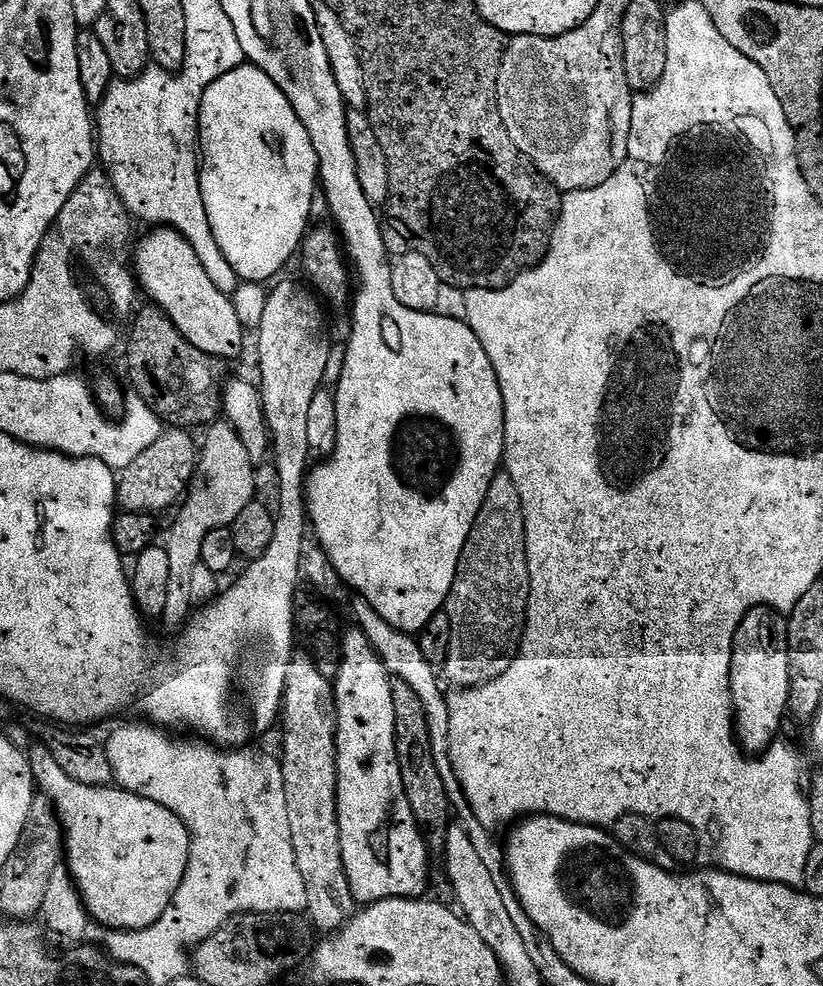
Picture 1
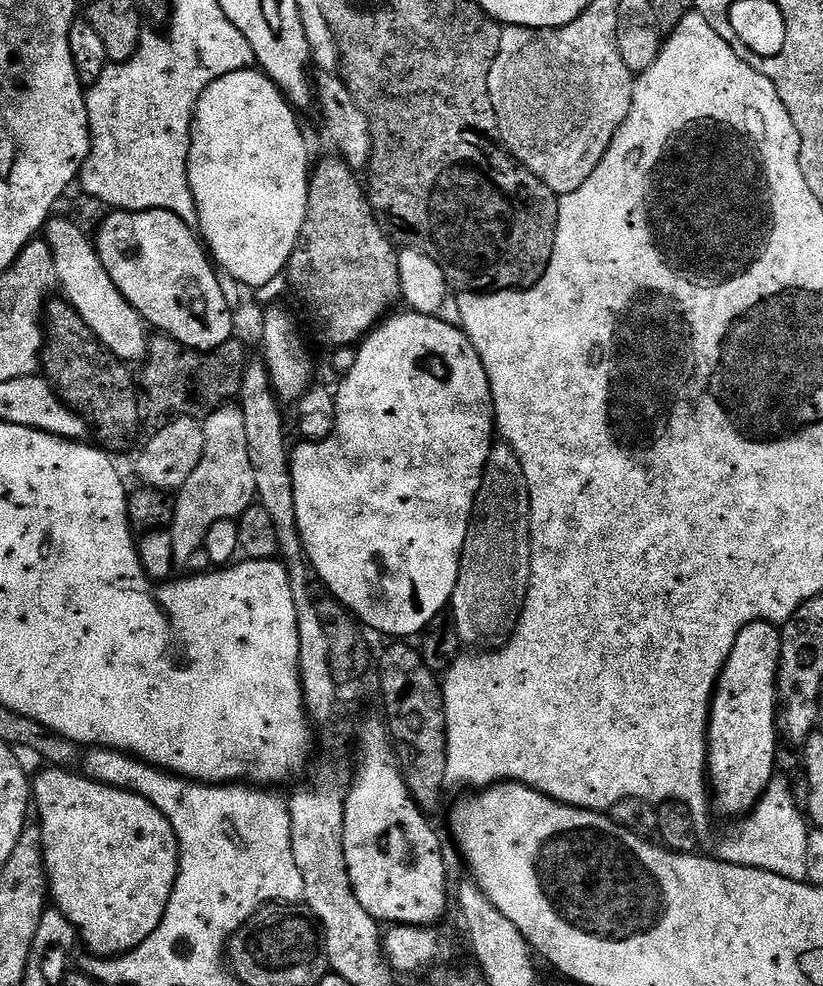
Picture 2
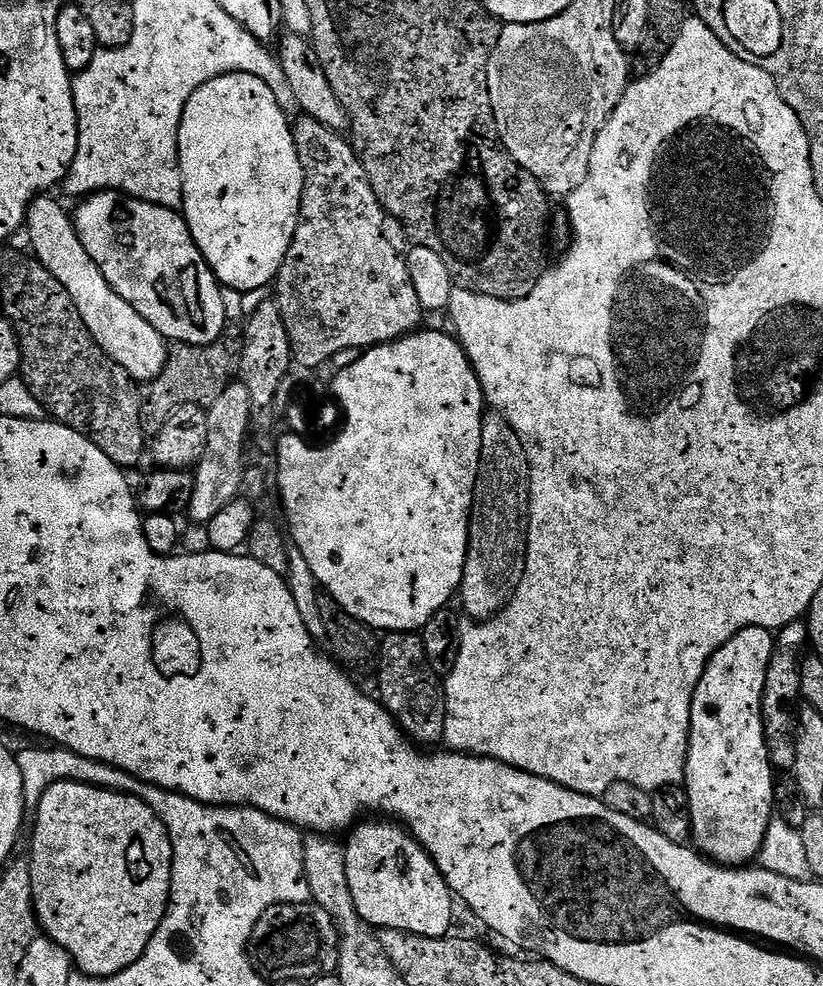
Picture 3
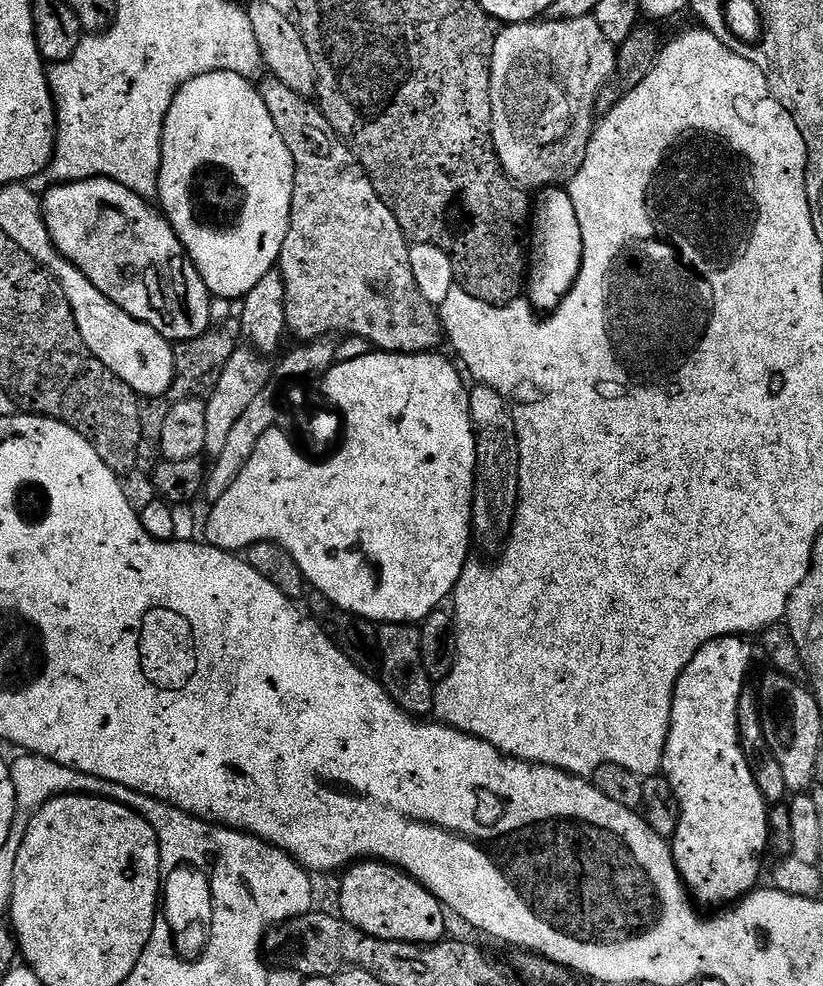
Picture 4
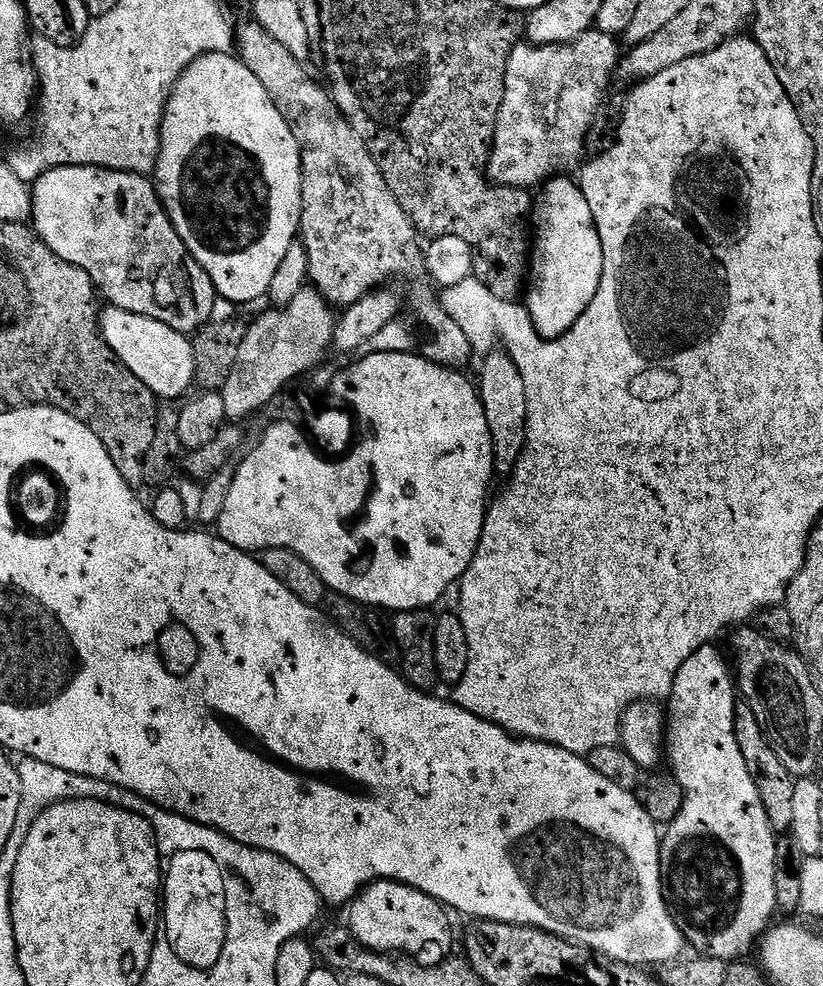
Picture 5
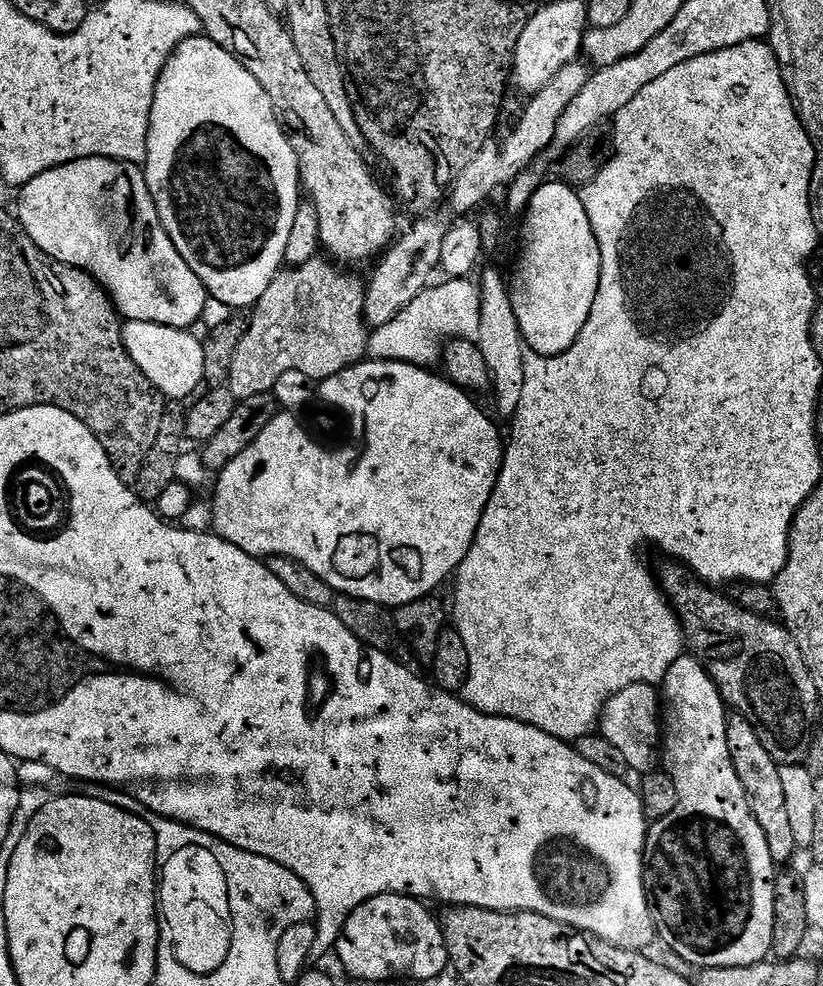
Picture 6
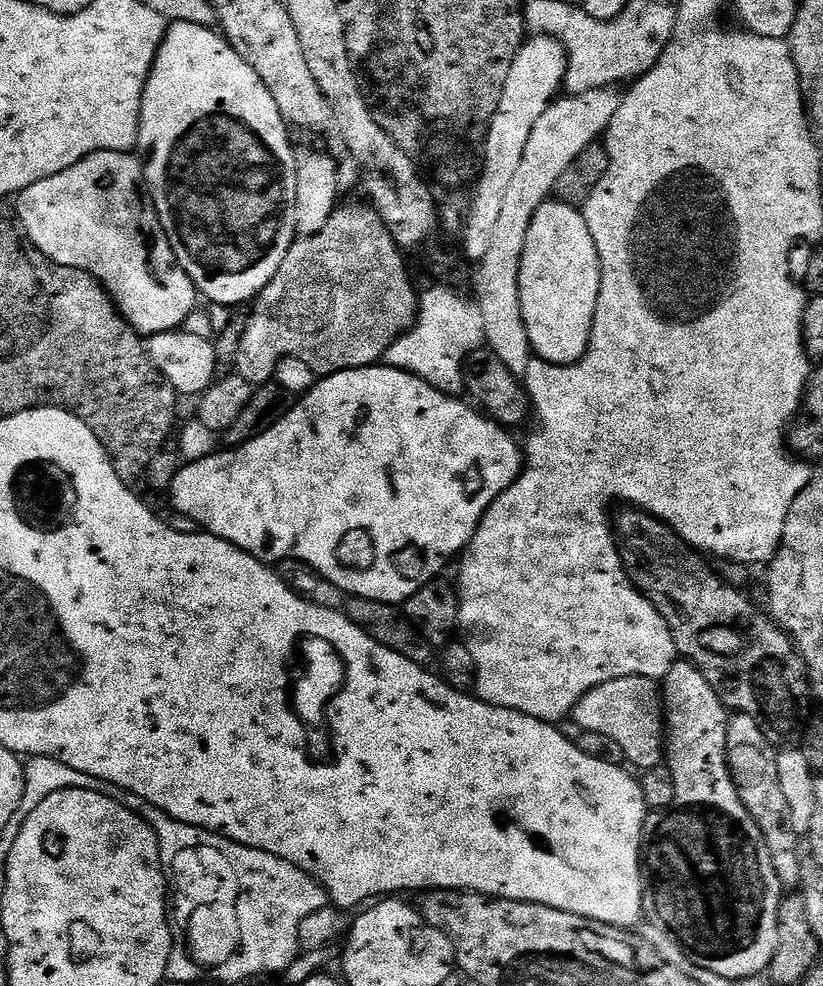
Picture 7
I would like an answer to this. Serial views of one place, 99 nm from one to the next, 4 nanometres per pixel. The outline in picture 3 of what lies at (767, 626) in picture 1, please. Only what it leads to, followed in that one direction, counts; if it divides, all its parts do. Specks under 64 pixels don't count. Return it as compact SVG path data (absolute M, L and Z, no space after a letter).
M744 628L730 642L726 642L712 655L692 699L690 730L688 731L688 771L686 787L690 798L690 814L692 815L692 840L695 847L707 859L725 866L744 866L755 861L760 855L760 847L764 841L766 830L771 826L774 813L772 803L776 800L776 784L772 781L774 767L768 757L767 740L764 737L763 726L763 687L766 686L767 667L770 666L772 652L776 648L777 637L766 628Z

